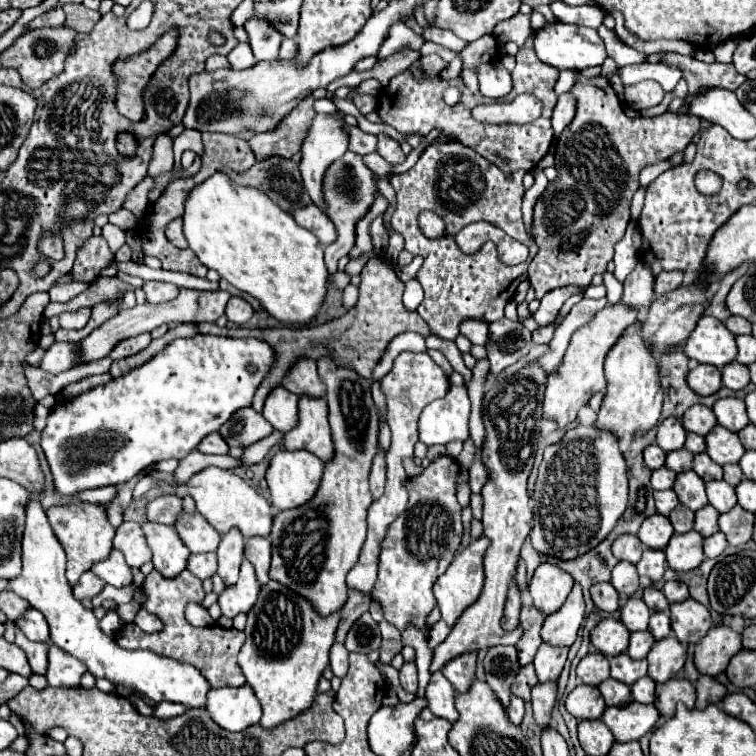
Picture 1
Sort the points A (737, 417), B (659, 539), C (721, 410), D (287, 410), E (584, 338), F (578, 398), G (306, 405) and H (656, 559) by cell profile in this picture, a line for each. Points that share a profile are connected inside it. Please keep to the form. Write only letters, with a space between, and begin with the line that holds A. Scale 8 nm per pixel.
A C
B
D
E F
G
H

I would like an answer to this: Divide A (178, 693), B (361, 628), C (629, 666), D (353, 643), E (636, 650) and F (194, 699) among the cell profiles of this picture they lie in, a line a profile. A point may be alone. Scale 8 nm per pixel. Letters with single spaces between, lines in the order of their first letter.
A F
B D
C
E

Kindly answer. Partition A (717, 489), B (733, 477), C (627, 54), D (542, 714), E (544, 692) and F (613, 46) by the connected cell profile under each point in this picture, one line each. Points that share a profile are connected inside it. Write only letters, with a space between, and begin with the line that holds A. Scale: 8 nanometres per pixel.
A
B
C F
D E

